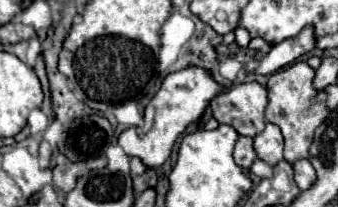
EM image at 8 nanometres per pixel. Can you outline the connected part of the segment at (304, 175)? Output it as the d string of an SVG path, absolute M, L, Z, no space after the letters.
M307 159L297 161L297 163L293 165L293 171L295 171L295 183L299 185L301 191L309 189L309 187L315 183L315 179L317 179L315 169L313 169L313 165L311 165Z

